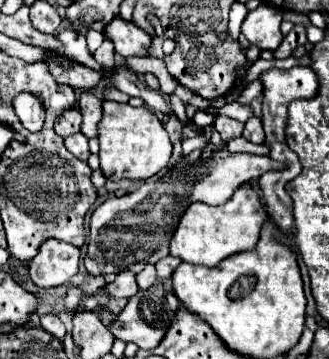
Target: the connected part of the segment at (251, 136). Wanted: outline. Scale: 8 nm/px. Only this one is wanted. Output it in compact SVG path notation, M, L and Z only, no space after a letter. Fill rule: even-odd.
M251 117L251 119L247 120L244 127L243 137L251 143L263 143L263 127L261 127L261 123L259 123L259 117Z

